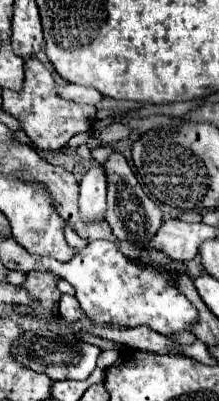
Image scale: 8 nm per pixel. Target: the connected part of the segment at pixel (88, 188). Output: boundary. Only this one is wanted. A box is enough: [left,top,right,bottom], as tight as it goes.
[80,167,106,221]

